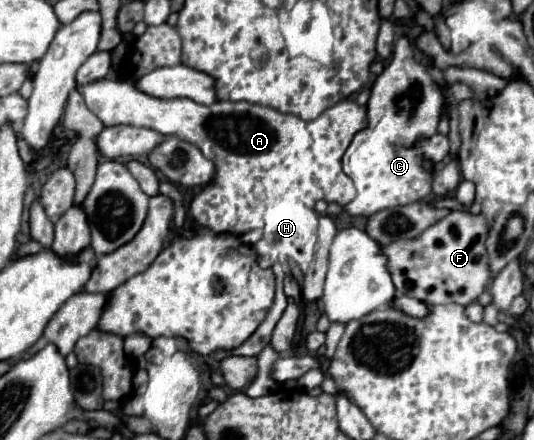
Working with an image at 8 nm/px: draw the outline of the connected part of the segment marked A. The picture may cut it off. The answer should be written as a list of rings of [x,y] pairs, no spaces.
[[[102,78],[78,86],[78,92],[104,126],[132,124],[152,128],[160,134],[192,142],[200,146],[206,158],[212,158],[216,164],[214,180],[192,198],[190,214],[200,226],[214,232],[240,236],[252,228],[260,228],[262,208],[258,204],[258,194],[274,190],[272,186],[276,184],[282,186],[284,192],[296,192],[296,199],[310,208],[314,208],[318,200],[344,206],[356,196],[352,180],[340,166],[340,158],[352,136],[366,126],[366,108],[356,102],[342,100],[324,110],[316,120],[304,122],[294,114],[282,114],[270,106],[250,102],[220,100],[204,106],[190,98],[154,98],[140,92],[134,82],[120,78]]]

